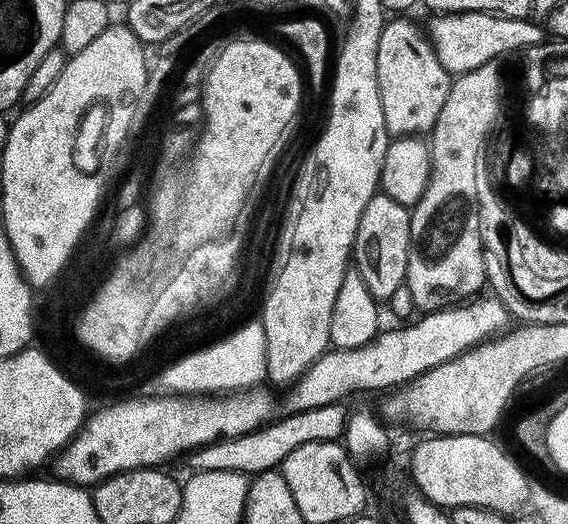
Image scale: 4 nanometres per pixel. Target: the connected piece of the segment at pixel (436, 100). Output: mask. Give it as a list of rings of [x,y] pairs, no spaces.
[[[405,16],[390,21],[379,40],[379,96],[383,100],[383,120],[387,120],[387,128],[394,139],[415,138],[432,135],[439,124],[439,116],[443,116],[443,108],[447,104],[447,96],[451,96],[455,78],[443,68],[433,43],[429,41],[426,31],[421,30]]]

